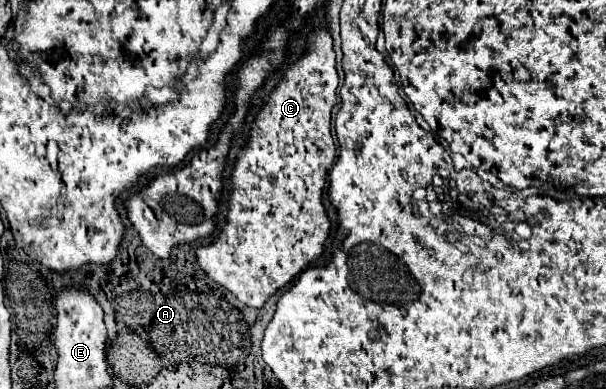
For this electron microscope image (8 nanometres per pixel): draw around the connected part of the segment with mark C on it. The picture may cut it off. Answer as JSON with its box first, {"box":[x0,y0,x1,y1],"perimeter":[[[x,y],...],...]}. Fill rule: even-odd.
{"box":[197,27,339,307],"perimeter":[[[321,27],[309,35],[307,53],[285,71],[283,81],[275,87],[267,107],[261,109],[251,127],[249,141],[241,151],[231,177],[235,193],[229,197],[227,225],[221,229],[215,243],[197,247],[199,267],[249,307],[263,307],[273,293],[291,283],[293,277],[323,253],[331,223],[321,197],[327,173],[337,157],[331,137],[331,109],[337,105],[337,85],[339,77],[335,69],[333,39],[329,29]]]}

